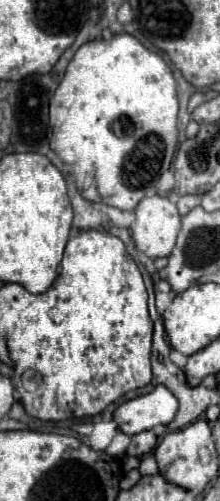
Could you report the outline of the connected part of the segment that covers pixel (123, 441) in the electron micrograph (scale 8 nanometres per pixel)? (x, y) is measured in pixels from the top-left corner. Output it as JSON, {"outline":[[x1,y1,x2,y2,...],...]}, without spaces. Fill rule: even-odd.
{"outline":[[119,431,119,433,115,435,115,439,109,443,109,447,105,449,105,453,107,453,107,455,113,455,113,457,125,455,129,441,131,441,131,437,129,437,129,435,125,435,123,431]]}

